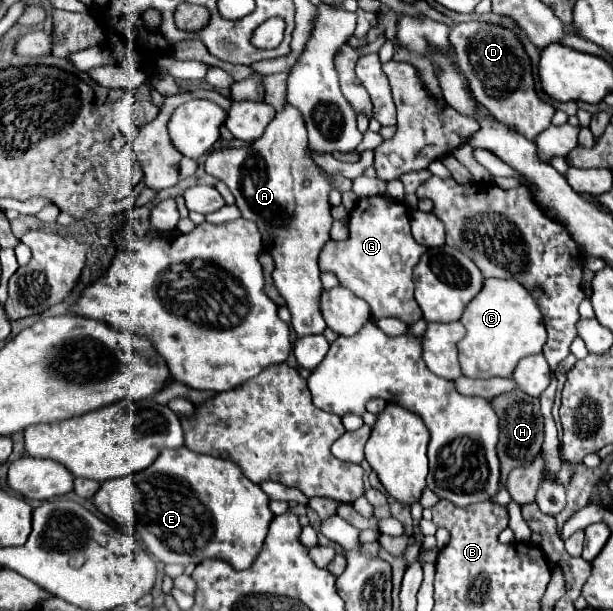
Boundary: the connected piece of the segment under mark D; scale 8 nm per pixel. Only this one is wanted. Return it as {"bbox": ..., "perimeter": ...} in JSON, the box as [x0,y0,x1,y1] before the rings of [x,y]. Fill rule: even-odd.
{"bbox":[449,21,555,141],"perimeter":[[[477,21],[451,27],[449,37],[457,49],[457,63],[471,85],[473,97],[483,103],[497,121],[509,125],[513,131],[521,133],[529,141],[535,141],[535,137],[551,125],[555,109],[551,103],[545,103],[537,97],[529,57],[517,37],[499,25]]]}

